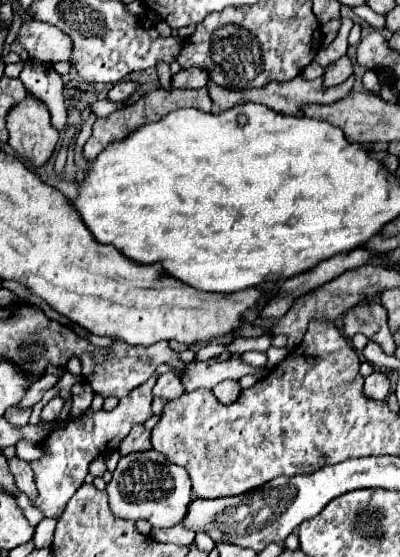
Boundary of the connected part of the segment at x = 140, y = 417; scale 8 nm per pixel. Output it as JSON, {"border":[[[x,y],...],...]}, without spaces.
{"border":[[[151,376],[145,384],[133,388],[127,396],[123,396],[111,412],[105,410],[85,410],[77,418],[73,418],[67,426],[57,428],[49,434],[49,438],[43,442],[43,456],[35,462],[31,462],[33,474],[35,474],[35,486],[37,486],[37,498],[33,506],[37,506],[47,518],[59,518],[69,502],[69,498],[79,490],[79,486],[85,482],[85,476],[89,474],[89,464],[97,458],[107,454],[109,450],[115,450],[119,446],[121,434],[129,434],[129,430],[135,424],[145,424],[153,412],[151,412],[151,402],[153,402],[153,390],[155,386],[155,376]]]}

